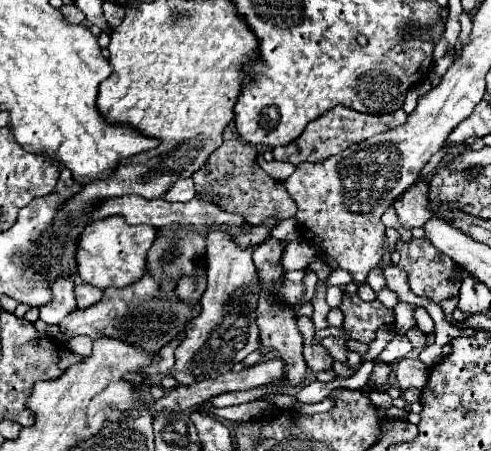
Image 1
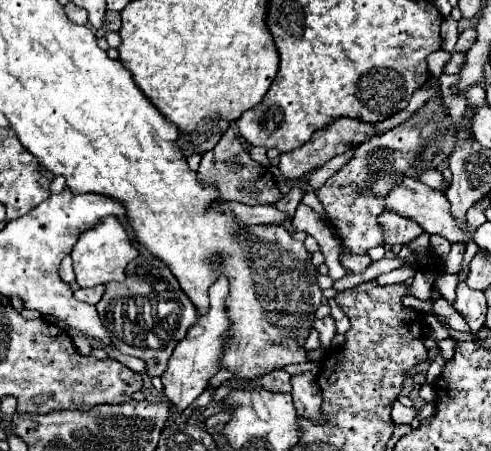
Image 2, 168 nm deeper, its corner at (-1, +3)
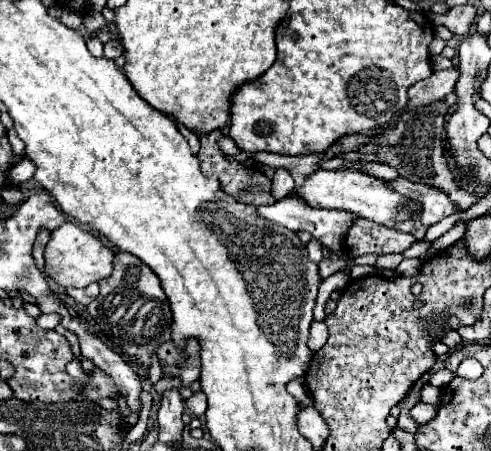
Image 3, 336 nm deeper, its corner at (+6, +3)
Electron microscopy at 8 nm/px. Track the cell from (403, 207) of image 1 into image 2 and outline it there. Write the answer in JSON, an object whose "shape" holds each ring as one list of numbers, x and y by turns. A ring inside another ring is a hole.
{"shape":[[385,210,379,216,379,222,383,224,385,244,391,244,391,246,393,244,407,244,413,238,417,238,419,234,423,234,423,228,415,220,399,216,397,212,391,212,391,210]]}

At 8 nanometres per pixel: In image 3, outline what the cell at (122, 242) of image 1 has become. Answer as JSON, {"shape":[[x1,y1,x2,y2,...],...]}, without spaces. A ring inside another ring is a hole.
{"shape":[[64,222,60,228,56,228,50,236,50,242,46,244,44,252,44,270,46,276,50,276,56,284,68,288,86,288,90,282,98,282,106,276,112,274,112,260,114,260,114,250,102,244,100,238,96,238,90,232,84,232,80,226,74,222]]}

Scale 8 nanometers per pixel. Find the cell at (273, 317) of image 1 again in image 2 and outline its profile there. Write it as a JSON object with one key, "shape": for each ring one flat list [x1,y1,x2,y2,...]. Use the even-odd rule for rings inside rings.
{"shape":[[303,372,297,376,291,376,291,396,293,404,297,408,297,416,305,416,311,420,321,420,321,388,317,384,315,374]]}

